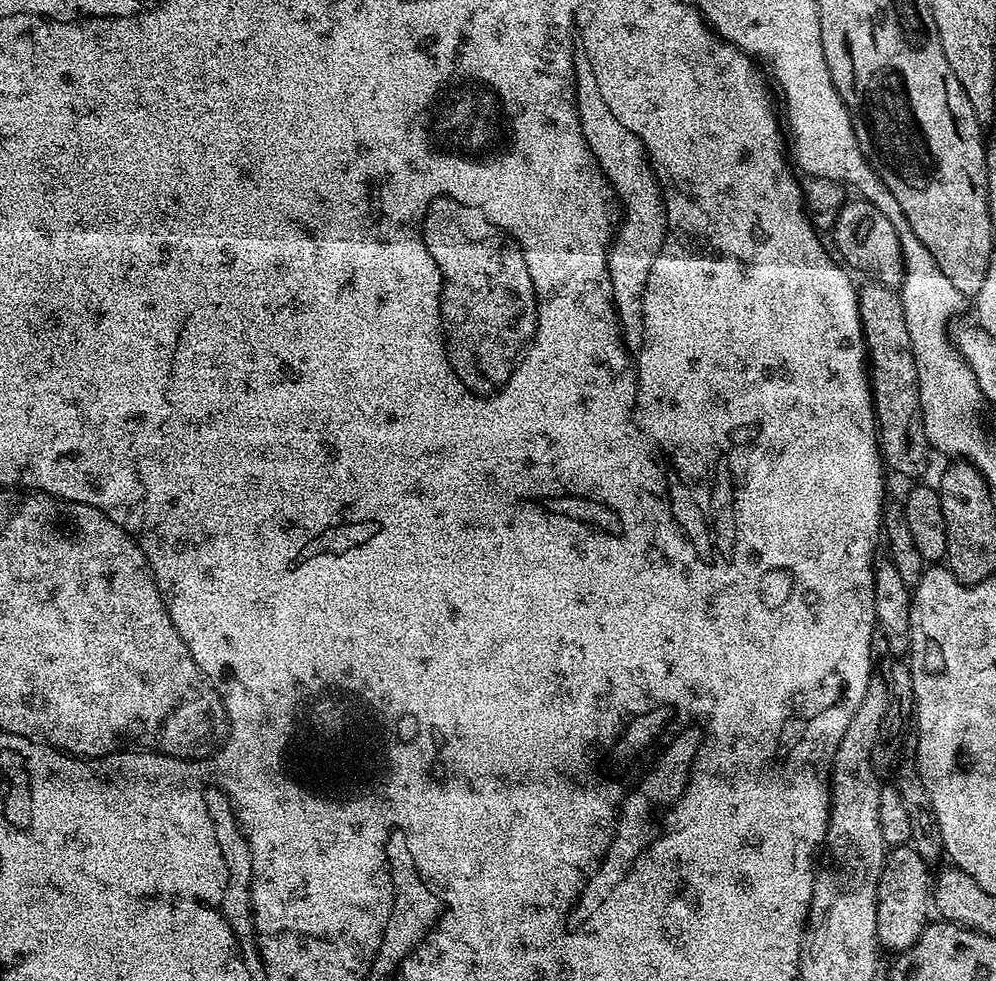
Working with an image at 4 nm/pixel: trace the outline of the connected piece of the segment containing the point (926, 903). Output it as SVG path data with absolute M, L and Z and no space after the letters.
M910 846L888 848L880 871L876 895L876 939L881 949L889 948L892 954L905 952L918 942L930 923L930 872L929 865Z

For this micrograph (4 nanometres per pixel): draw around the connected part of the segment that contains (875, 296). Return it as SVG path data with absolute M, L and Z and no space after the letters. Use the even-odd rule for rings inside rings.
M868 282L865 288L859 289L858 295L881 459L889 471L908 474L913 480L918 480L924 477L932 449L922 422L918 370L914 366L910 334L906 331L906 314L897 291L885 284Z

